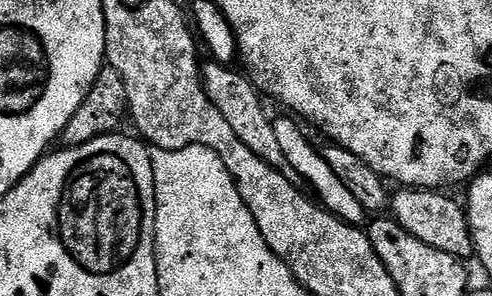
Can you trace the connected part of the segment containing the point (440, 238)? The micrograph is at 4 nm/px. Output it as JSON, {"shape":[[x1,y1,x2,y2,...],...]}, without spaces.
{"shape":[[404,186,396,191,390,196,390,216,398,222,398,226,402,226,402,230,406,230,406,234,414,234,414,238,426,242,426,246,434,246,434,250,442,250,451,256,468,258,473,255,468,216,461,201,459,204,451,200,448,194,440,190]]}

